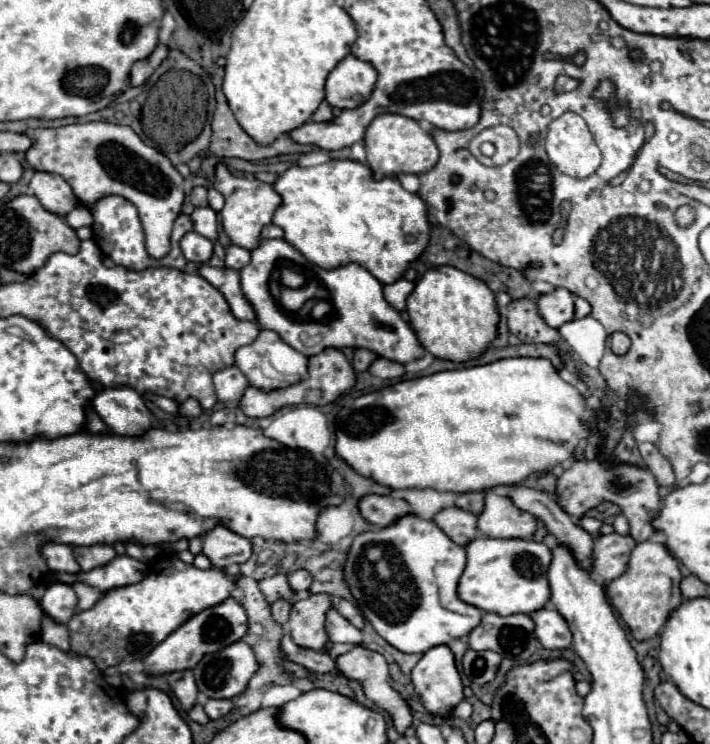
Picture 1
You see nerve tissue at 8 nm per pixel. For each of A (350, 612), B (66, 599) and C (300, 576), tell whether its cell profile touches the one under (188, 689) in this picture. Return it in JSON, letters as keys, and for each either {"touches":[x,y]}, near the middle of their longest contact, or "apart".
{"A":"apart","B":"apart","C":"apart"}

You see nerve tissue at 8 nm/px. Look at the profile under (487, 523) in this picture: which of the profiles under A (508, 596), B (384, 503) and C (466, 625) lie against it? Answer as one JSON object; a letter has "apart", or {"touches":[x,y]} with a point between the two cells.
{"A":{"touches":[506,537]},"B":"apart","C":"apart"}

